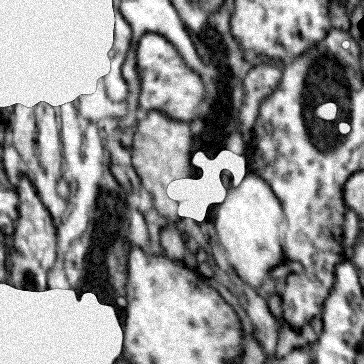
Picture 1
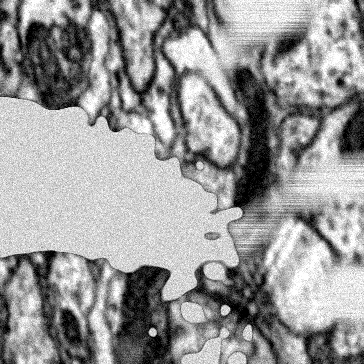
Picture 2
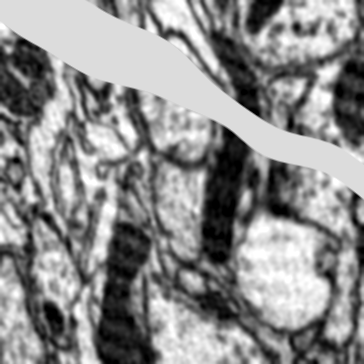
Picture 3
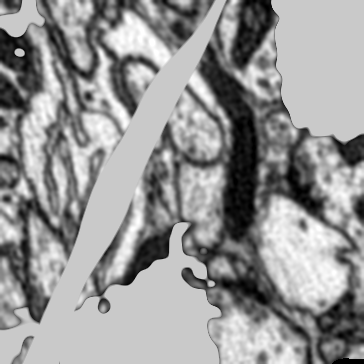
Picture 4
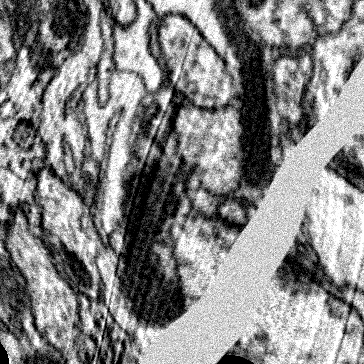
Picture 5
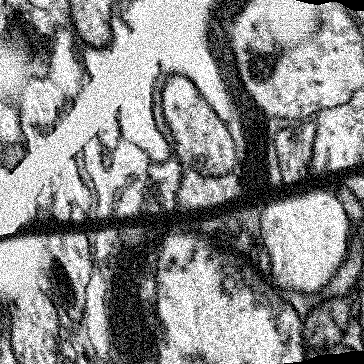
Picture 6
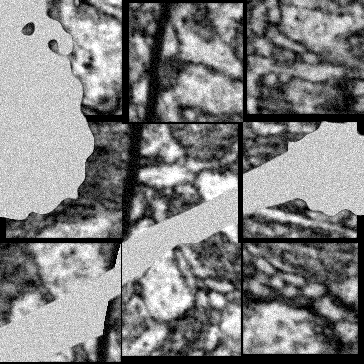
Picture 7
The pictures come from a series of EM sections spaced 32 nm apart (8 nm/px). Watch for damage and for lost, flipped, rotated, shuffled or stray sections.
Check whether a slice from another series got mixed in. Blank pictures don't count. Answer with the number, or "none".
7

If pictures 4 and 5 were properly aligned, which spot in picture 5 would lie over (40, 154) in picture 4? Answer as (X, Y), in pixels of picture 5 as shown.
(58, 120)

